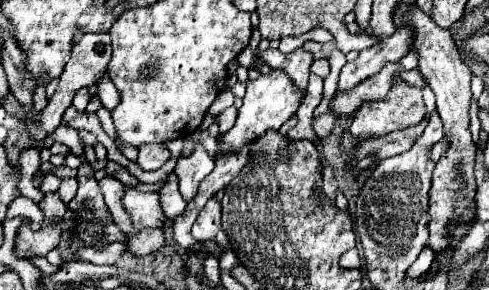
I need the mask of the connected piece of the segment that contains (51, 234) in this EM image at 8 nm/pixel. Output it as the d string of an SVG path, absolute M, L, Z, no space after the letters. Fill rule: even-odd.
M28 226L18 228L18 242L16 252L20 258L24 256L46 256L52 248L56 248L60 242L60 228L44 226L40 230L30 230Z

